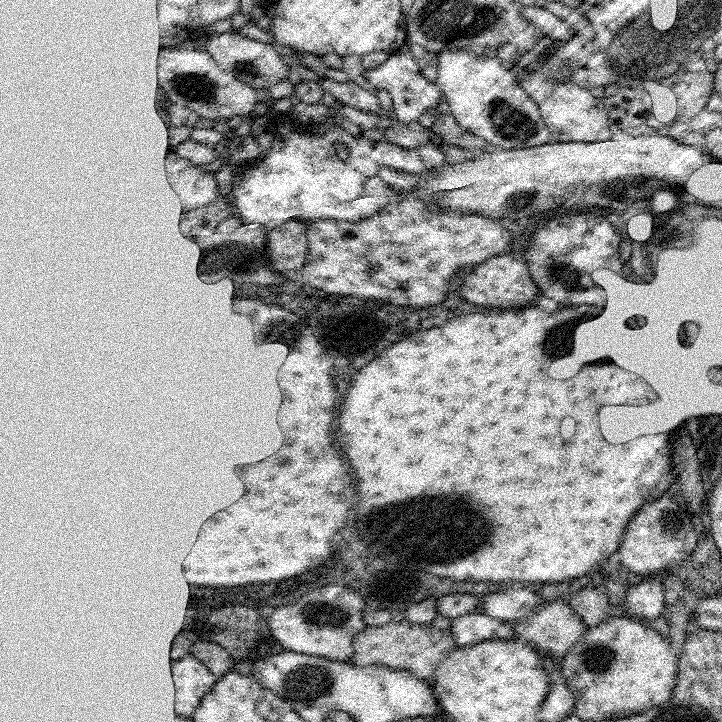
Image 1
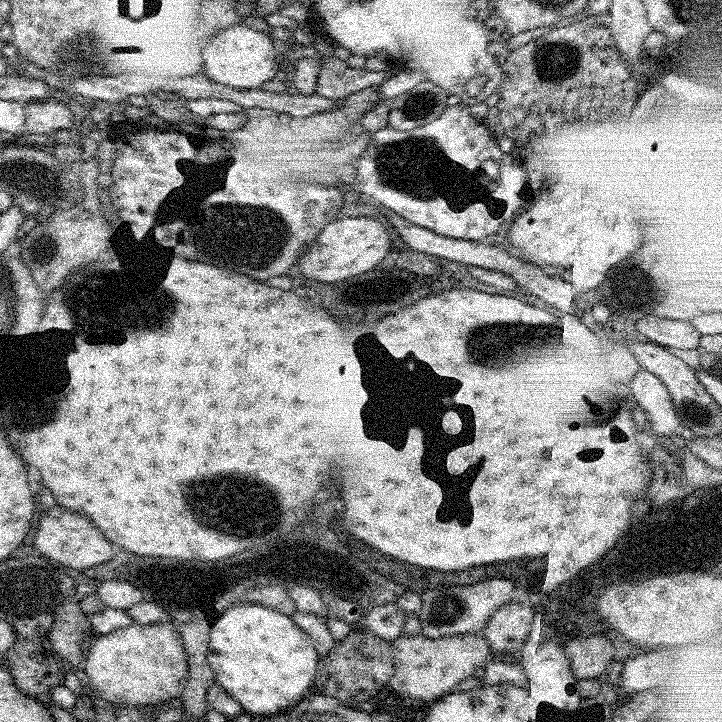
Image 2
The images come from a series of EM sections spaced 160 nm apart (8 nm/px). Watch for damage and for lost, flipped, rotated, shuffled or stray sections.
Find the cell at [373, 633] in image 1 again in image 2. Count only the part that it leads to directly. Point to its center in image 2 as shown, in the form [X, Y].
[425, 670]

